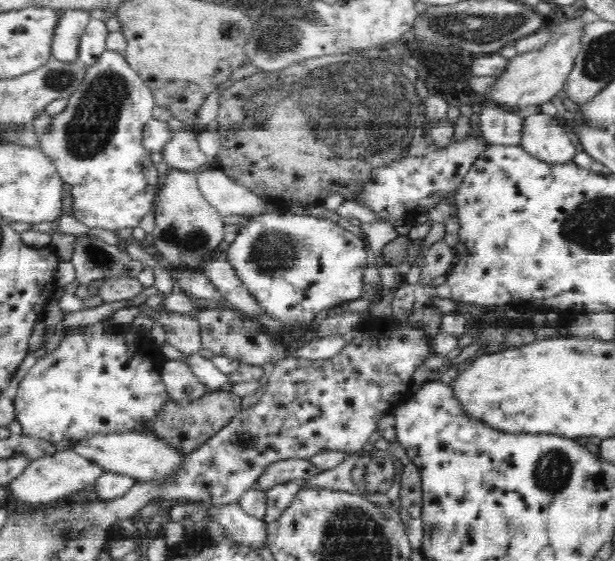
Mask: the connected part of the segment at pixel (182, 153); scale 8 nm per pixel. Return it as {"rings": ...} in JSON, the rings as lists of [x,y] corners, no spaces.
{"rings":[[[176,132],[162,150],[164,160],[170,168],[194,170],[204,167],[209,161],[202,153],[193,132]]]}

